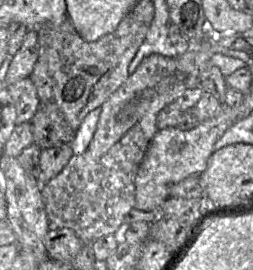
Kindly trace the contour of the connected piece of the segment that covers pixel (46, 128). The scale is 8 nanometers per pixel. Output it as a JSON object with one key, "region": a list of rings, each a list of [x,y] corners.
{"region":[[[53,101],[41,102],[30,123],[33,142],[41,149],[70,144],[76,135]]]}

